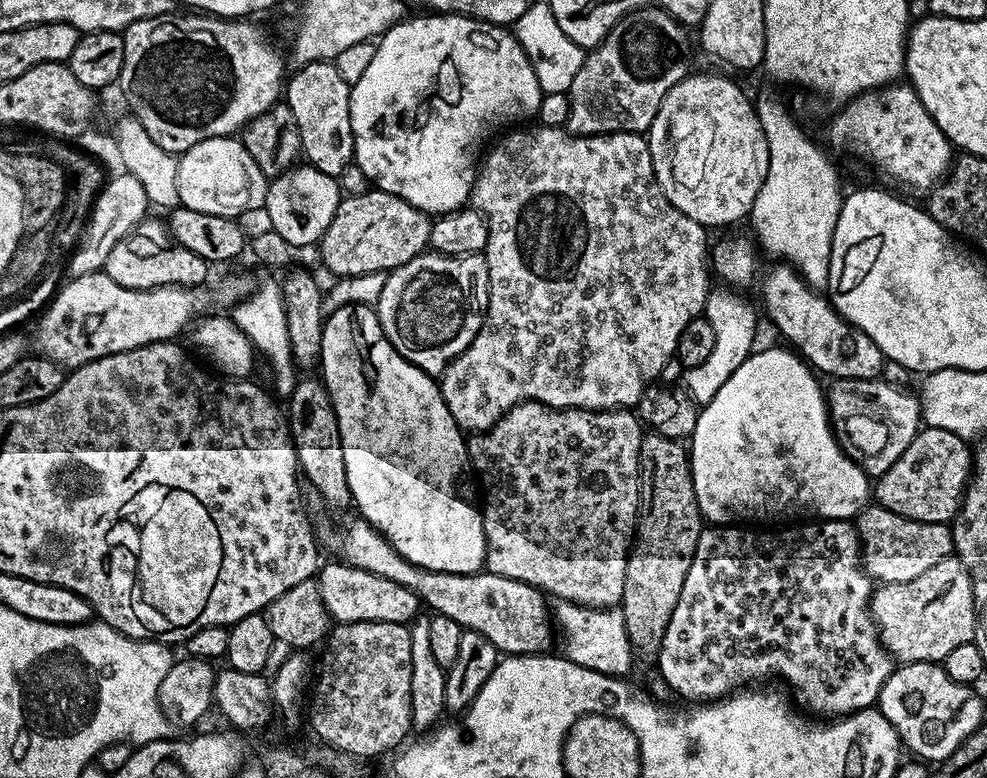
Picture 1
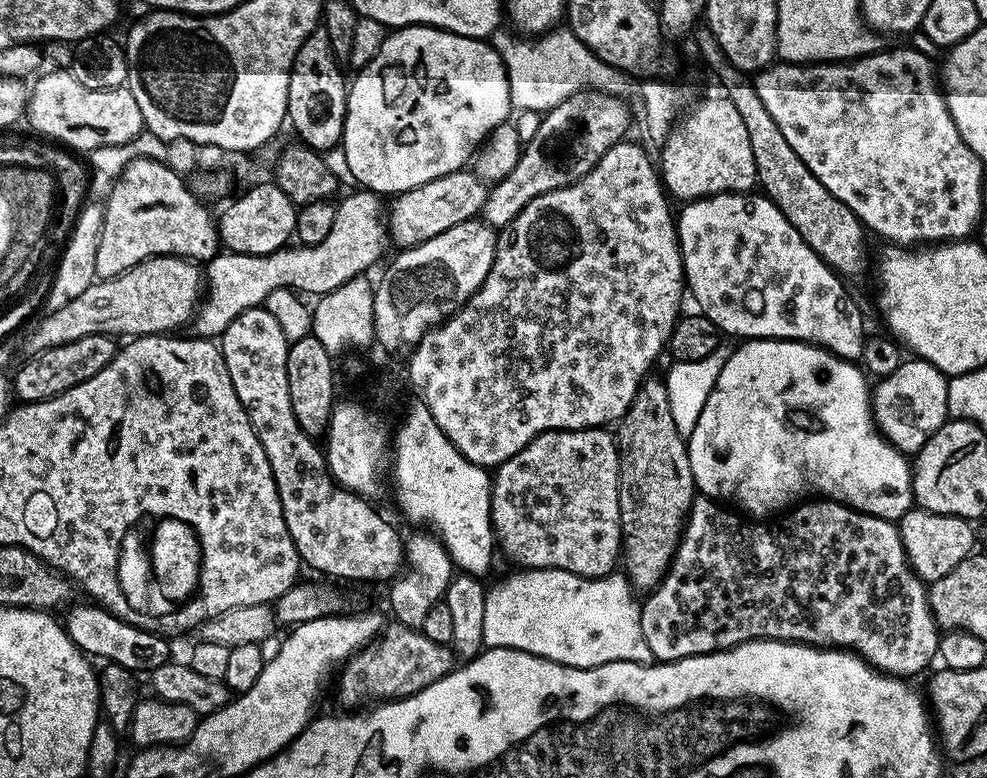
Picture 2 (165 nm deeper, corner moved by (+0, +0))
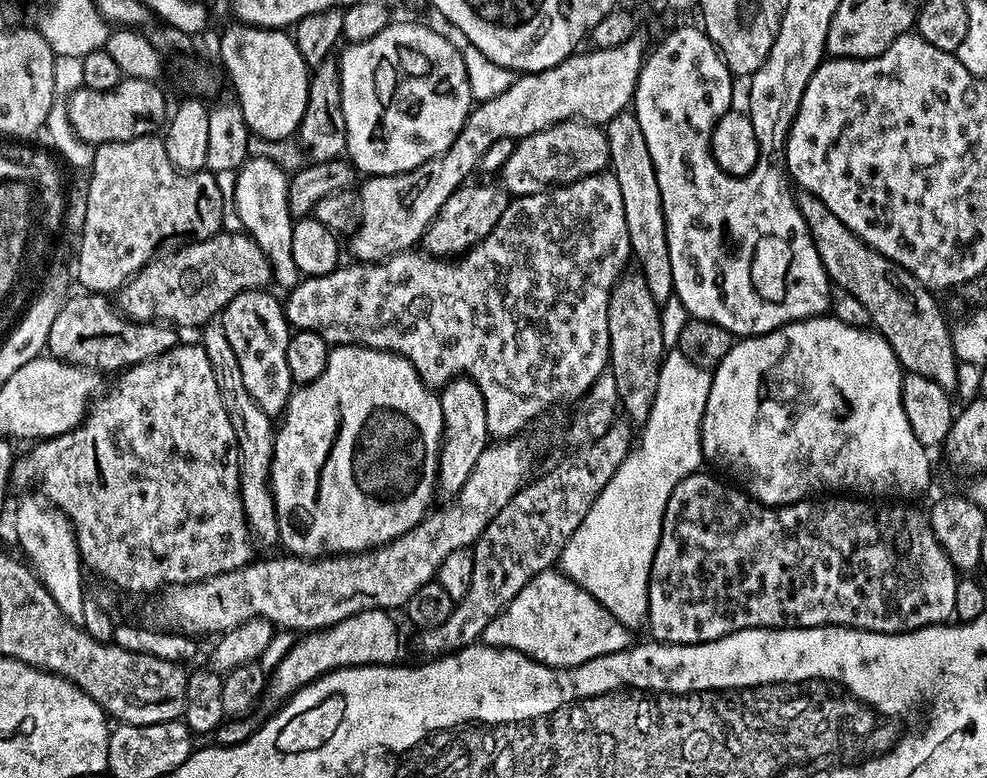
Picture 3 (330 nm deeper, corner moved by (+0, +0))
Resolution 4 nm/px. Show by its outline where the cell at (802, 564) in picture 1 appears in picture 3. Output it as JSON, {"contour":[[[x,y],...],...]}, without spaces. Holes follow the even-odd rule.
{"contour":[[[701,470],[693,472],[682,482],[678,482],[678,486],[674,486],[674,490],[670,494],[670,498],[666,502],[666,510],[662,518],[662,530],[660,531],[660,541],[656,547],[654,554],[654,562],[650,570],[650,582],[648,583],[648,618],[646,628],[652,631],[651,639],[661,644],[705,644],[711,640],[717,640],[723,636],[729,636],[735,632],[741,632],[747,628],[858,628],[862,632],[912,632],[915,628],[926,628],[930,624],[945,623],[954,613],[954,594],[956,593],[956,581],[958,579],[958,569],[950,562],[950,558],[942,546],[938,542],[938,538],[934,538],[934,532],[930,526],[927,515],[923,511],[919,512],[916,508],[903,508],[900,502],[869,502],[864,498],[849,498],[844,494],[832,494],[827,498],[809,498],[800,500],[796,504],[786,504],[782,508],[770,508],[767,504],[759,504],[752,496],[748,495],[743,488],[733,486],[731,483],[723,484],[720,480],[715,480],[712,476],[707,476],[707,471]]]}

